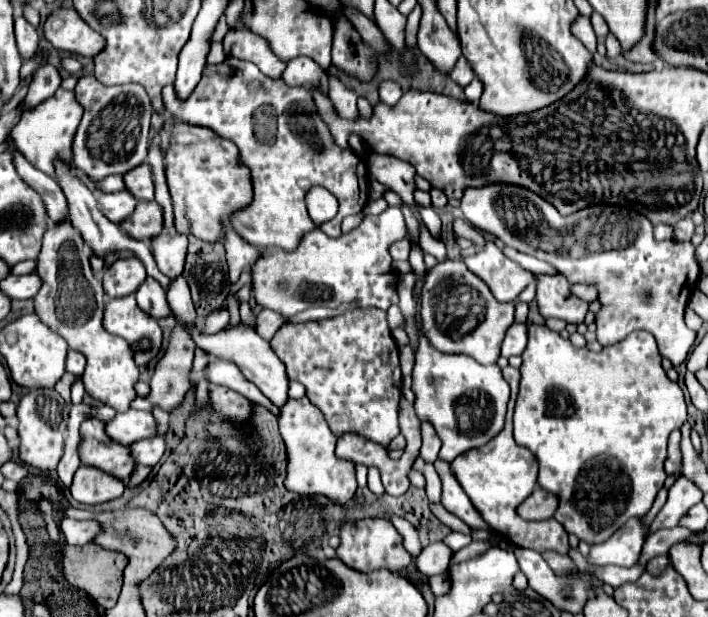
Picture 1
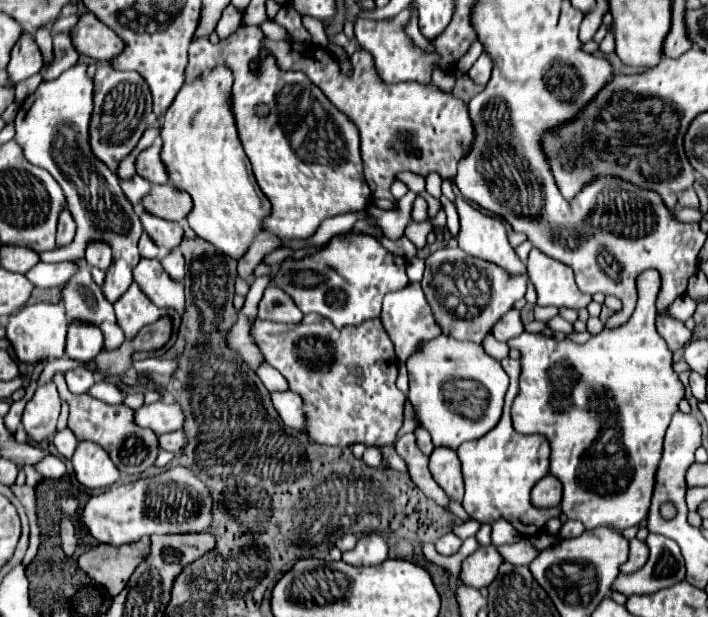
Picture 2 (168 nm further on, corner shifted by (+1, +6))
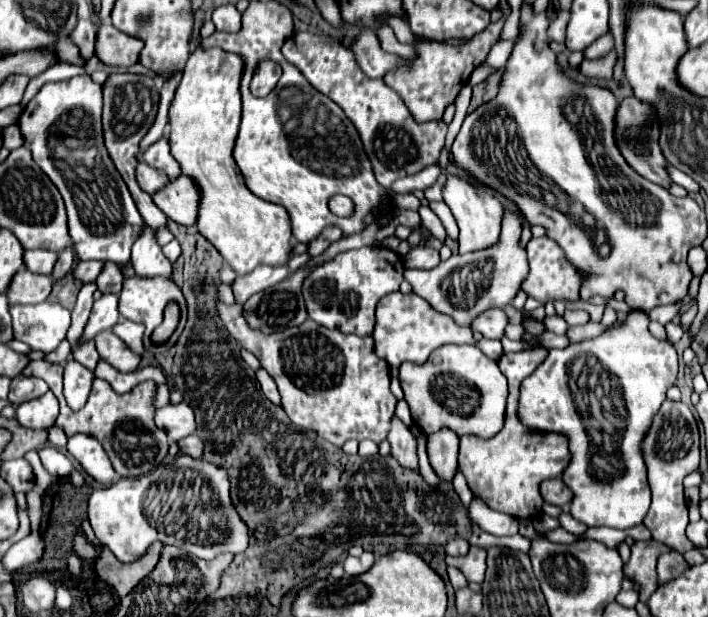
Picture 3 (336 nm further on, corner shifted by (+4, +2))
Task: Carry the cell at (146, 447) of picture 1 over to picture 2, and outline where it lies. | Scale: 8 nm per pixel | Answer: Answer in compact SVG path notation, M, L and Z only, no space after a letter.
M172 431L166 435L160 435L160 447L166 451L180 451L186 443L186 435L182 431Z

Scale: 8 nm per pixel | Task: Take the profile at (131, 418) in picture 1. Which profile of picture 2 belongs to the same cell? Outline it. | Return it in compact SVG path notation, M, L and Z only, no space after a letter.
M158 401L136 411L136 425L152 429L156 435L184 427L184 411L176 401Z

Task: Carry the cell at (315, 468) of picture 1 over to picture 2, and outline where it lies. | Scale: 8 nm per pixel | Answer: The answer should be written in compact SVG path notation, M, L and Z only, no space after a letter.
M274 391L272 393L272 403L274 403L278 415L282 417L284 425L306 433L306 427L304 427L304 403L302 403L300 395L296 395L292 391Z

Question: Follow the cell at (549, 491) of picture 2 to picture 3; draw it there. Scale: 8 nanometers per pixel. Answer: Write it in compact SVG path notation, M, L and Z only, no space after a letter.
M547 479L547 481L541 483L541 497L549 505L563 507L563 505L569 503L573 493L569 491L569 487L561 479Z

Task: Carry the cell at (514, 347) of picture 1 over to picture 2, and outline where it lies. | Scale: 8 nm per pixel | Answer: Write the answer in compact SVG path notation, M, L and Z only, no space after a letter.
M516 309L508 311L504 317L500 317L496 321L496 327L492 327L492 335L498 341L508 341L512 337L518 337L522 331L524 331L524 327L522 327L522 321L520 321L520 313Z

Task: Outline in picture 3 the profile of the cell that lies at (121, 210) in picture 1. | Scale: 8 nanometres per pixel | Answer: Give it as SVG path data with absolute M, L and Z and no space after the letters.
M147 163L137 165L135 179L137 179L139 187L149 195L153 195L153 191L159 191L169 181L169 179L165 179L165 175L157 175L157 171L153 171Z

